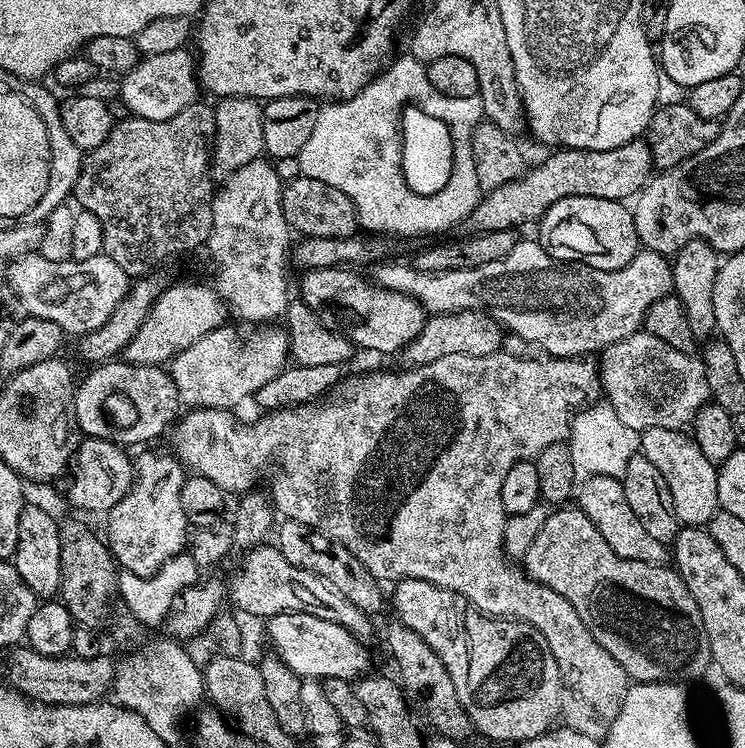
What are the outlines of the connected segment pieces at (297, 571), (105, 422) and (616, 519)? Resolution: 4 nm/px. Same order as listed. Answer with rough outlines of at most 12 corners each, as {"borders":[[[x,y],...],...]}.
{"borders":[[[257,546],[232,576],[248,616],[305,612],[361,638],[371,630],[338,586],[279,547]],[[97,364],[76,388],[85,437],[129,446],[173,427],[171,371]],[[587,477],[579,508],[614,554],[664,564],[619,479]]]}

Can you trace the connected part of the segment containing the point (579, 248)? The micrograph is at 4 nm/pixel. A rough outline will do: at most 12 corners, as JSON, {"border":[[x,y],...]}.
{"border":[[562,198],[538,242],[558,262],[618,270],[642,248],[633,209]]}

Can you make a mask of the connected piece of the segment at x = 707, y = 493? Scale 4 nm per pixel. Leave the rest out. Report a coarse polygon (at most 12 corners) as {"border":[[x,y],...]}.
{"border":[[646,429],[639,451],[658,466],[681,525],[720,508],[717,465],[687,431]]}

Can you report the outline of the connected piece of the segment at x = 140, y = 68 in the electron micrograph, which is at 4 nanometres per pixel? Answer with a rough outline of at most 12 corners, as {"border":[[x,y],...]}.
{"border":[[187,47],[141,59],[120,81],[133,117],[166,121],[200,94]]}

